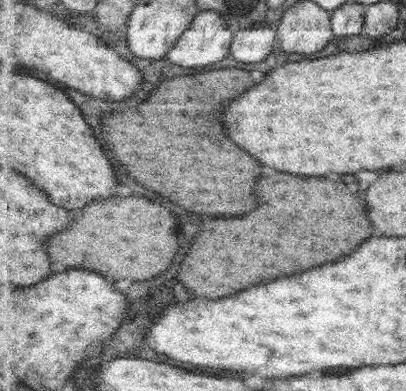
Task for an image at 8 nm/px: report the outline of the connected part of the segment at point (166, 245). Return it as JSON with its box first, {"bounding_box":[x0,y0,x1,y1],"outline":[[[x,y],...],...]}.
{"bounding_box":[49,196,179,280],"outline":[[[117,196],[113,200],[97,200],[83,212],[83,218],[75,220],[69,230],[49,240],[53,262],[61,262],[69,268],[99,270],[109,280],[153,278],[171,268],[173,258],[179,252],[179,222],[163,206],[139,196]]]}

